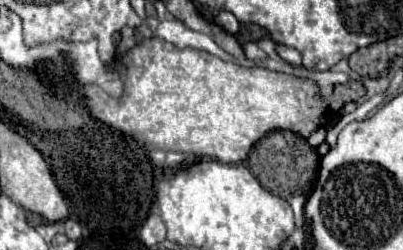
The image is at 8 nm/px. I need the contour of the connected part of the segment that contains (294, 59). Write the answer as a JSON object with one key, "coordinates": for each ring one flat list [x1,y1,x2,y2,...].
{"coordinates":[[276,46,276,48,278,48,278,54,280,54,286,62,290,62,290,64,294,64,294,66,300,66,300,64,302,64,302,56,300,56,298,50,288,48,288,46]]}

